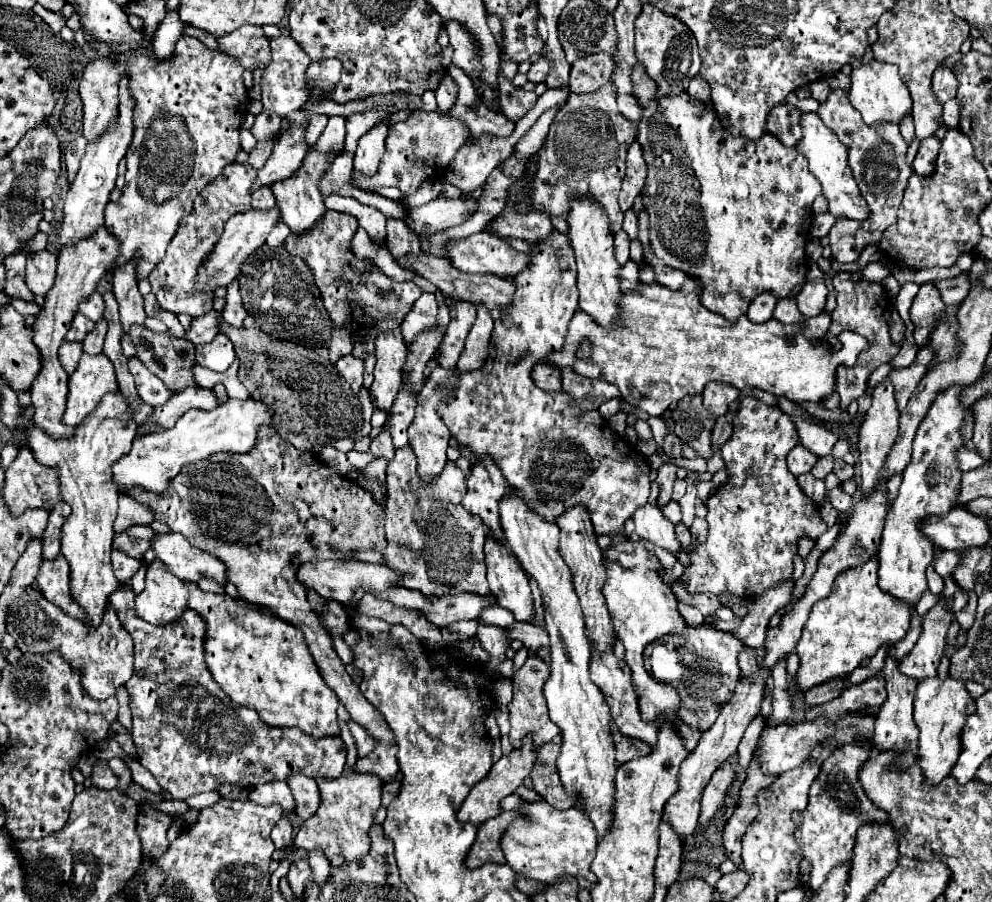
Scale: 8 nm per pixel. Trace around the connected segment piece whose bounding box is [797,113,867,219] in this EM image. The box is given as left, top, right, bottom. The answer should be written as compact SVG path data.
M803 113L801 117L803 137L797 143L797 151L807 157L809 169L815 179L823 187L823 195L829 199L829 213L835 217L849 217L849 219L865 219L867 217L867 203L859 193L859 187L851 175L851 167L847 163L847 147L837 139L837 135L823 125L817 113Z

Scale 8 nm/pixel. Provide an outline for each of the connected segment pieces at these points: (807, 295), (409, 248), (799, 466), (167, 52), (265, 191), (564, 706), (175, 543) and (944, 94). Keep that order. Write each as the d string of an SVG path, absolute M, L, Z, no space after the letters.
M823 279L807 281L797 295L797 305L799 305L799 311L803 313L803 317L821 315L825 309L827 293L829 293L829 289L827 289Z
M389 219L387 221L387 239L385 245L389 247L393 259L407 257L407 255L419 255L421 253L421 243L415 233L411 233L409 227L405 227L403 221Z
M797 445L795 451L791 451L789 455L789 467L791 467L791 473L793 475L803 475L803 473L809 473L813 469L813 465L817 463L817 455L811 453L809 449L805 449L803 445Z
M169 9L167 17L161 21L153 35L151 53L157 61L169 61L175 55L175 45L183 37L187 25L179 19L179 9Z
M265 185L265 187L259 187L257 191L253 191L251 205L253 205L253 209L271 209L271 207L275 207L275 197L271 195L271 189Z
M511 489L509 495L505 495L499 501L499 513L501 513L501 529L505 535L507 545L523 565L523 569L539 583L539 589L543 593L543 605L545 605L545 629L549 631L551 639L551 677L545 683L545 697L547 697L547 707L549 707L549 717L555 721L561 729L563 743L561 743L561 755L557 759L557 769L563 787L567 793L579 793L585 799L583 809L587 811L589 819L593 821L597 835L603 837L603 831L607 831L611 823L611 807L613 807L613 777L615 777L615 745L611 739L611 715L609 707L605 705L605 699L599 691L599 687L591 681L589 677L589 657L591 657L591 645L585 635L585 623L583 623L583 613L579 605L579 597L575 593L573 581L571 581L571 571L567 563L563 561L559 553L559 525L553 521L543 519L537 511L533 511L527 501Z
M157 533L151 537L151 549L163 563L167 563L171 573L183 581L209 577L223 585L227 579L221 559L199 547L191 547L189 539L181 533Z
M939 67L933 75L933 85L935 85L935 97L945 103L949 99L955 97L957 93L957 87L959 87L959 81L957 81L957 75L951 67Z

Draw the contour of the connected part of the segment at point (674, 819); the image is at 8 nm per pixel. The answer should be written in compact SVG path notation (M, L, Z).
M757 671L753 675L753 679L743 677L743 681L735 689L735 695L721 707L721 713L719 713L715 725L709 731L701 733L699 745L681 763L681 769L679 769L679 791L667 801L667 805L663 809L663 817L661 817L663 821L667 821L673 827L673 831L679 837L689 837L689 835L695 833L697 819L699 819L699 801L701 801L703 789L709 783L713 771L737 751L737 745L743 739L743 733L745 733L747 725L759 713L759 707L761 707L761 701L763 701L765 681L767 681L767 675L763 675L763 671Z

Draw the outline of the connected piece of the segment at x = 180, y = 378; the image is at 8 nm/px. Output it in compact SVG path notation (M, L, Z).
M135 325L129 329L129 337L137 349L137 357L141 359L141 363L155 373L159 379L163 379L167 383L167 387L171 387L171 391L181 391L185 387L195 385L191 367L195 365L195 347L193 343L185 341L185 339L177 339L171 337L169 333L155 333L151 329L147 329L145 325Z

